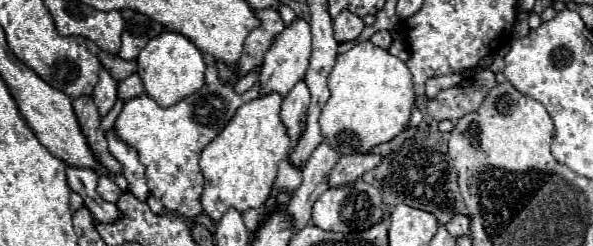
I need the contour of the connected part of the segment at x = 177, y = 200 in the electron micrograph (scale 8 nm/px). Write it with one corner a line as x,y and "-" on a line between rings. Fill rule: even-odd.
209,64
203,88
169,108
161,108
151,96
127,100
115,122
115,130
125,144
139,152
141,164
147,168
145,178
149,192
157,196
167,210
195,218
203,212
199,202
199,194
203,190
199,154
227,126
227,114
231,120
241,104
255,98
259,98
259,84
243,94
237,94
231,84
219,78
217,66

